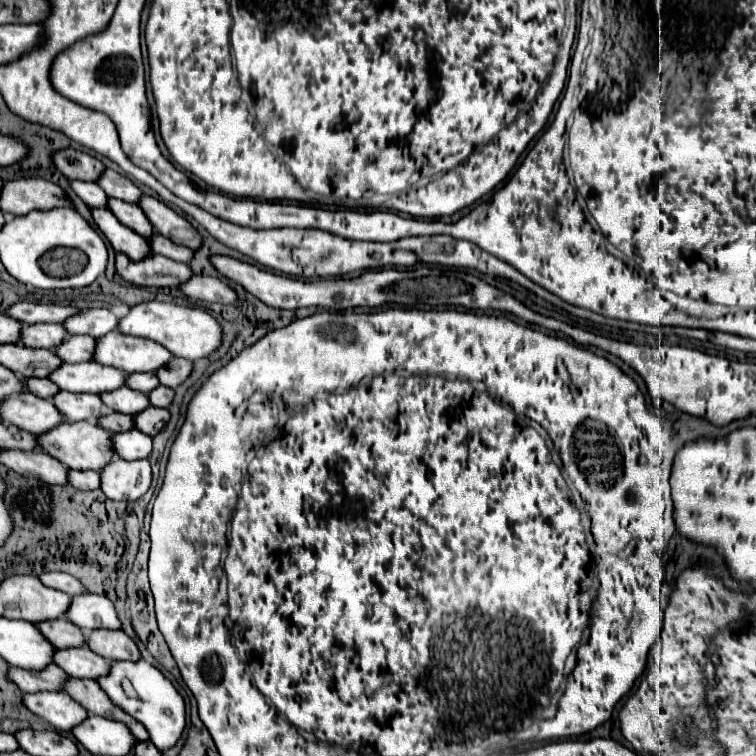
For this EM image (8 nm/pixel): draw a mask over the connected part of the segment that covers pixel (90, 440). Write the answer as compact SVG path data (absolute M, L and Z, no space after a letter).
M78 421L78 423L62 423L56 425L54 429L38 435L38 445L52 455L54 459L58 459L60 463L64 463L70 469L94 469L100 471L110 459L112 459L112 447L110 447L110 433L94 423L88 421Z

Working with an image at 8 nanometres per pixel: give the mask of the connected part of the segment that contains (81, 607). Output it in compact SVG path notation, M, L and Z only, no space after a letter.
M96 593L74 595L72 603L66 611L66 617L74 625L78 625L82 631L88 631L88 633L92 629L100 629L100 627L104 627L104 629L120 627L112 601L108 601L108 597L96 595Z

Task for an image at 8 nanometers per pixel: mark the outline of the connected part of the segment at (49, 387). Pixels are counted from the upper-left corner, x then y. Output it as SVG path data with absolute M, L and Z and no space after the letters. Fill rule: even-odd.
M28 377L28 379L24 379L22 383L24 383L24 389L26 389L28 393L34 393L34 395L38 395L38 397L42 397L42 399L52 399L52 395L56 395L56 391L60 391L60 389L56 389L56 385L52 385L52 381L48 381L48 379Z

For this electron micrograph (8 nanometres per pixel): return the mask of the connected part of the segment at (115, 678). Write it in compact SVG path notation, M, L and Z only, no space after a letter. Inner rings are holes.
M140 659L140 661L108 661L108 675L98 677L96 681L98 681L100 689L108 695L108 699L116 707L120 707L128 715L136 717L136 721L140 721L146 727L150 741L160 751L172 747L178 741L178 737L182 735L184 723L186 723L186 719L184 719L184 699L174 689L174 685L154 665L150 665L144 659ZM122 679L128 679L132 683L132 689L134 689L132 695L126 693Z

